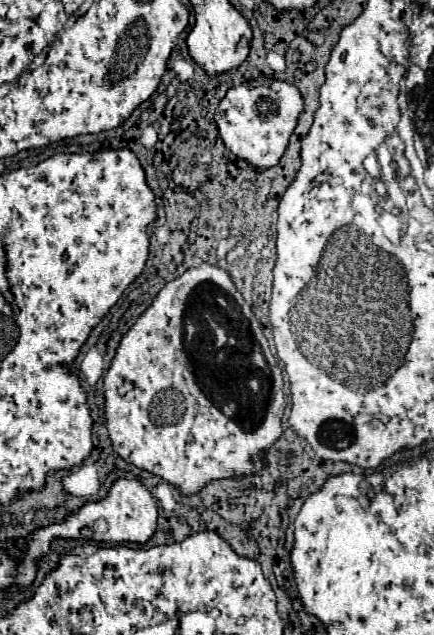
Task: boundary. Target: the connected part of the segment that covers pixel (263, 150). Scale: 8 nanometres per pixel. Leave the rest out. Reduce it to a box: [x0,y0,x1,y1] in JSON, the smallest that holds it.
[215,78,303,172]

